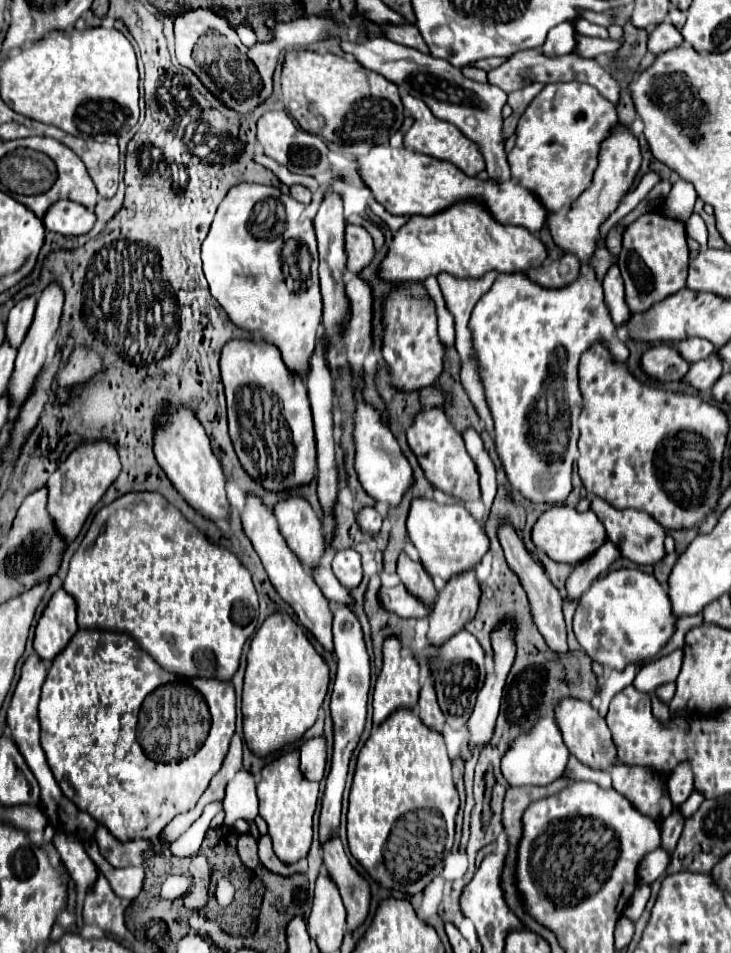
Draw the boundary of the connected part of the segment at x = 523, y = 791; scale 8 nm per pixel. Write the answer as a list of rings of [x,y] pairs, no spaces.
[[[561,777],[561,779],[557,779],[557,781],[553,781],[551,785],[545,785],[545,787],[509,787],[507,789],[507,795],[505,795],[505,801],[503,801],[503,817],[501,817],[503,829],[509,837],[507,861],[515,859],[517,843],[519,843],[519,837],[521,837],[521,813],[523,813],[523,809],[537,799],[559,793],[567,785],[569,783],[565,781],[565,777]]]

